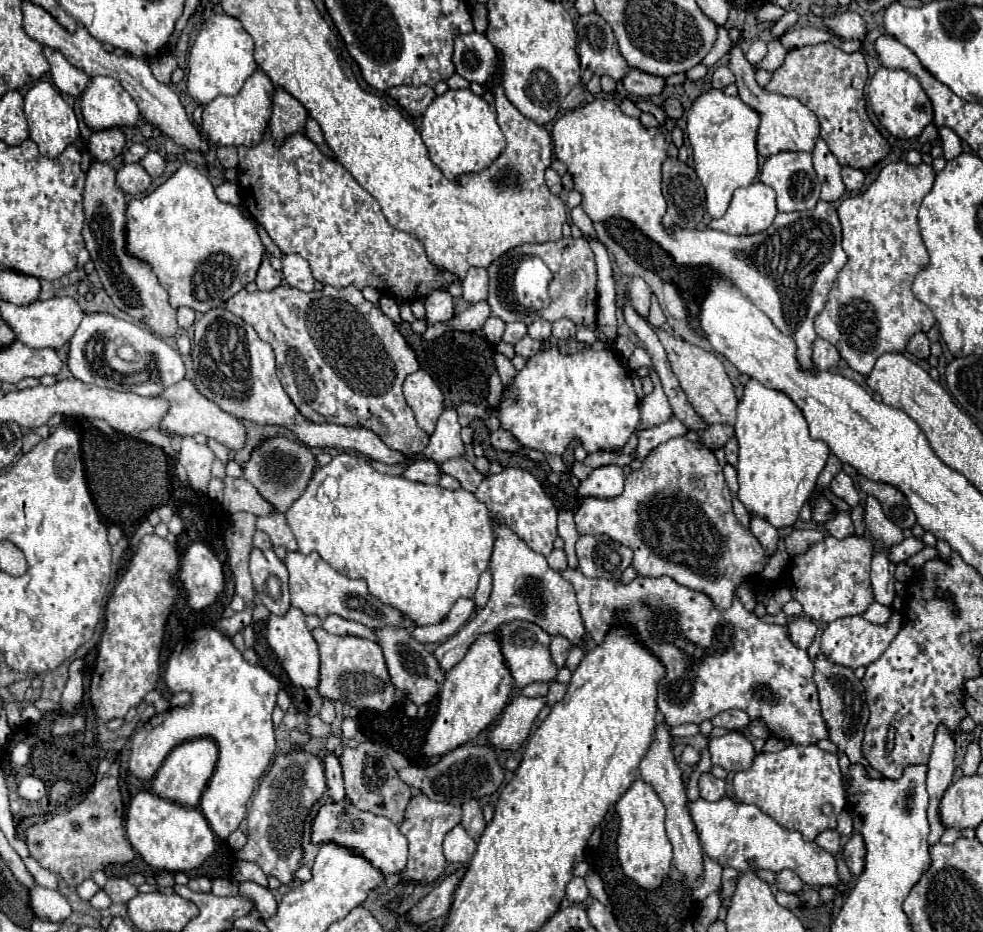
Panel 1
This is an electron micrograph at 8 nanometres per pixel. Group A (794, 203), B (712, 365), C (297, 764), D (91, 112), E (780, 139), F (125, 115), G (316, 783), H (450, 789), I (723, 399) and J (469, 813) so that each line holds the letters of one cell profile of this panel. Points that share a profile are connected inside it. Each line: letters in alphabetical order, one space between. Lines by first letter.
A
B I
C G
D F
E
H
J

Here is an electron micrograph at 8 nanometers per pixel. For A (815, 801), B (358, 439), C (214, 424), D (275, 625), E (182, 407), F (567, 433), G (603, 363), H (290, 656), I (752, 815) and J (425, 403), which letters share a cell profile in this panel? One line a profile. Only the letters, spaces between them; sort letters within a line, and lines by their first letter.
A
B
C E
D H
F G
I
J

